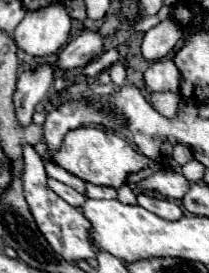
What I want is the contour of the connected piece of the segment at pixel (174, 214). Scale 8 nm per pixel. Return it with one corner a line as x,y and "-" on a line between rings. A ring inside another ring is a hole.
139,193
137,195
137,201
141,207
145,207
147,211
167,219
167,221
177,221
183,217
183,211
179,205
175,205
173,201
167,201
167,199
155,199
155,197
149,197
145,193

